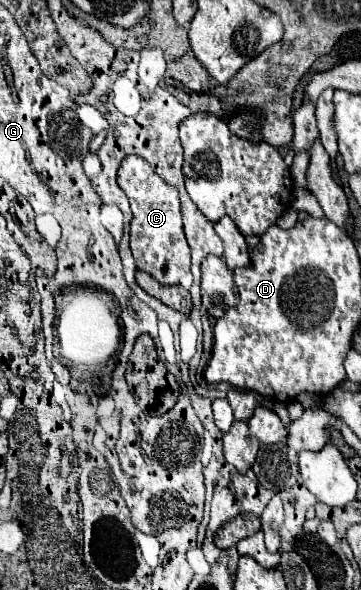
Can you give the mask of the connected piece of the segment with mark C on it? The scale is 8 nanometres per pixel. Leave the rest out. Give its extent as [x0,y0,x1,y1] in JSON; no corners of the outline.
[118,156,190,284]

